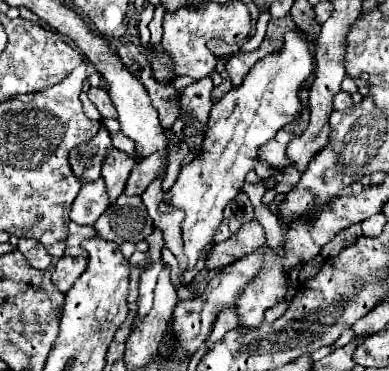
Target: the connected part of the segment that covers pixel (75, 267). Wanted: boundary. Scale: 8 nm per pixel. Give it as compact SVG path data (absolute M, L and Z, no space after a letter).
M62 257L56 263L56 269L52 273L52 283L58 291L66 293L74 281L84 273L86 259L84 257Z

